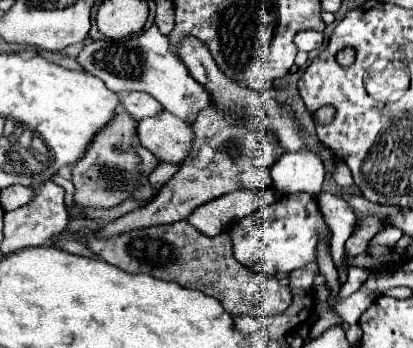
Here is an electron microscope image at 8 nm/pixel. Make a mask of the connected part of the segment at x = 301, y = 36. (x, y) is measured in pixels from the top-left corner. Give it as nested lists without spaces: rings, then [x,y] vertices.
[[[299,31],[295,35],[295,45],[299,51],[311,53],[323,45],[323,33],[319,31]]]

